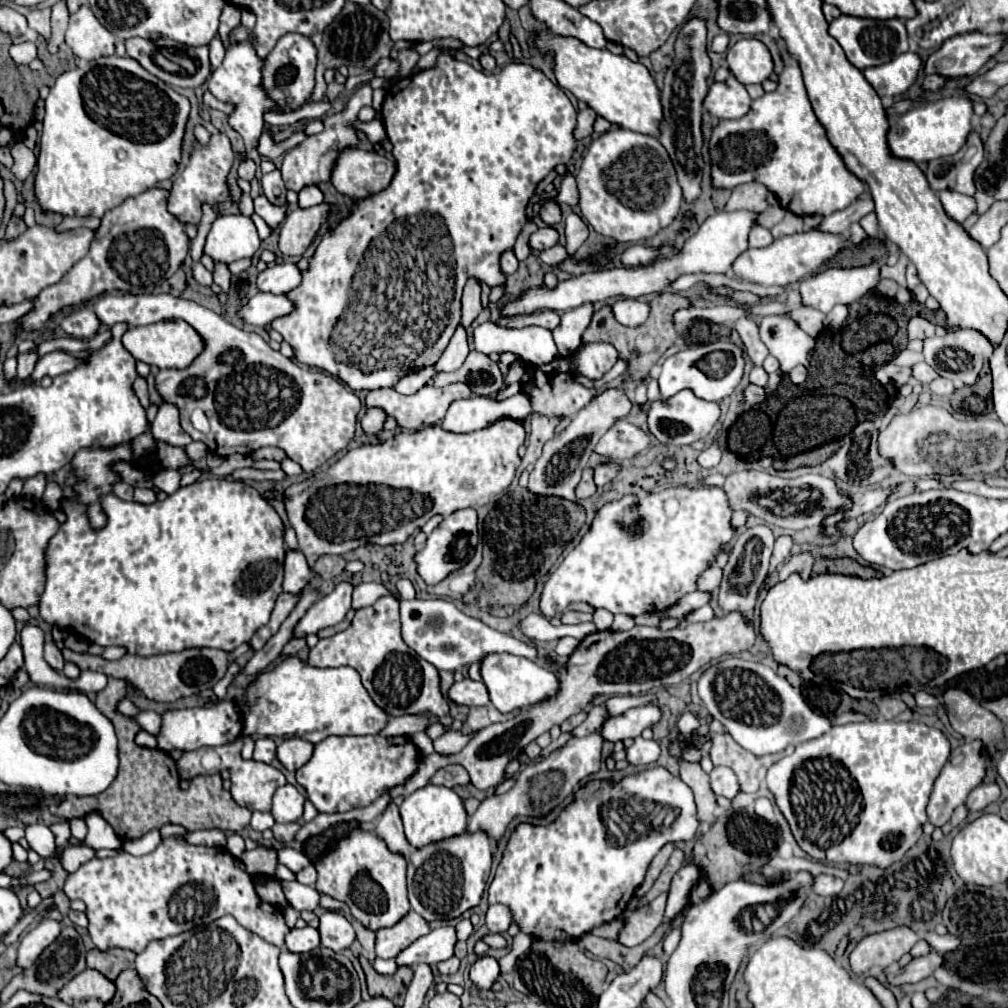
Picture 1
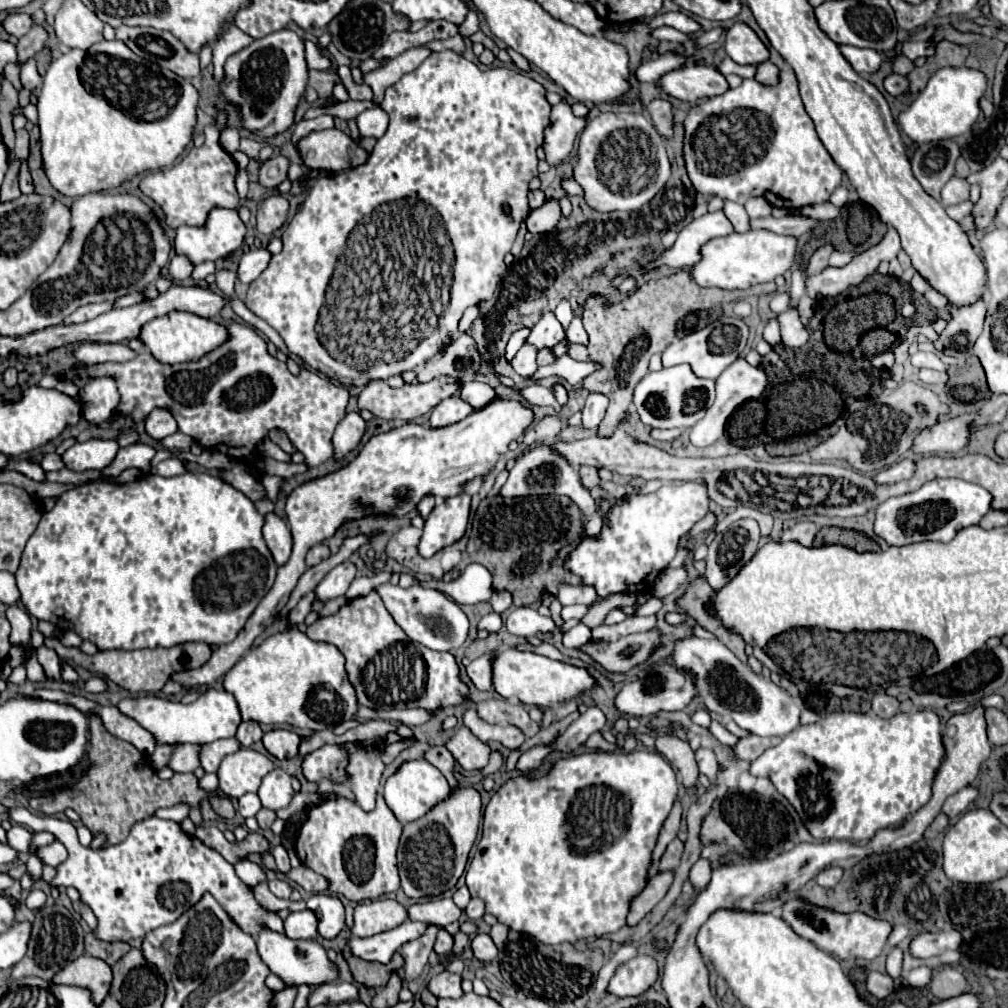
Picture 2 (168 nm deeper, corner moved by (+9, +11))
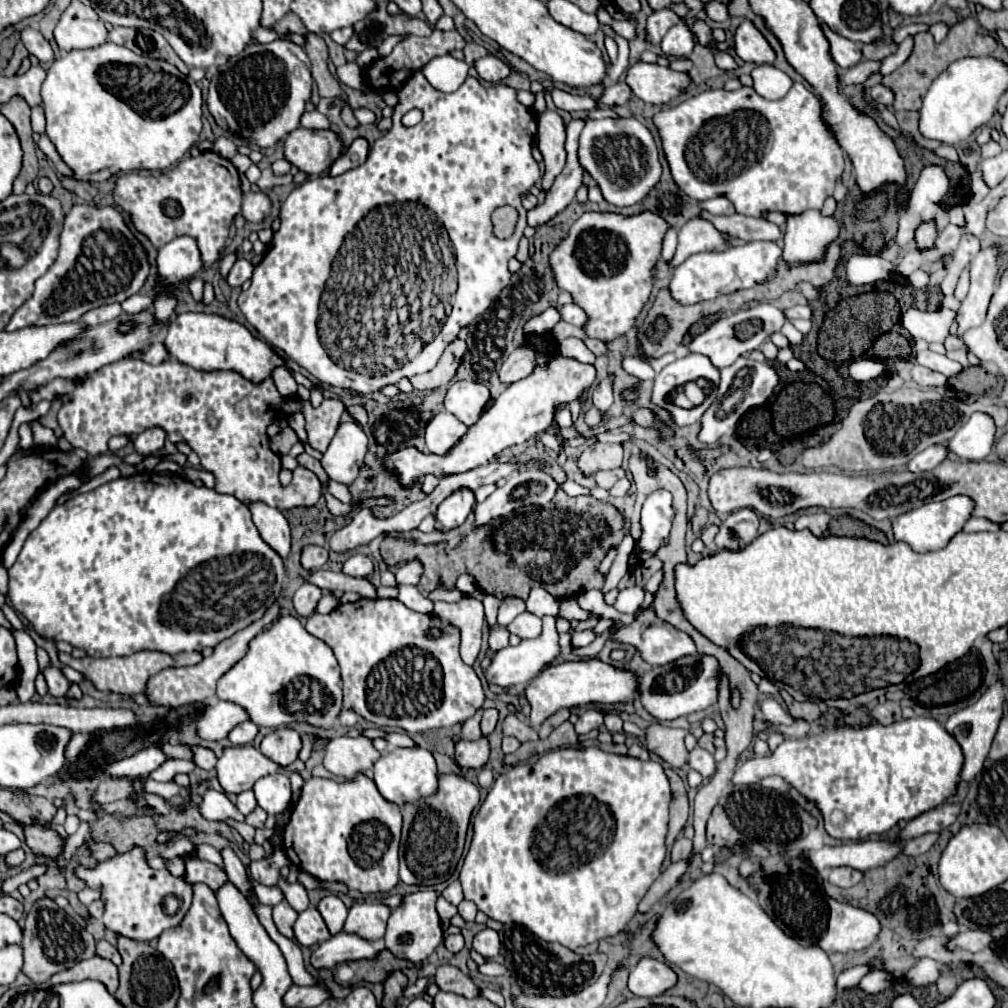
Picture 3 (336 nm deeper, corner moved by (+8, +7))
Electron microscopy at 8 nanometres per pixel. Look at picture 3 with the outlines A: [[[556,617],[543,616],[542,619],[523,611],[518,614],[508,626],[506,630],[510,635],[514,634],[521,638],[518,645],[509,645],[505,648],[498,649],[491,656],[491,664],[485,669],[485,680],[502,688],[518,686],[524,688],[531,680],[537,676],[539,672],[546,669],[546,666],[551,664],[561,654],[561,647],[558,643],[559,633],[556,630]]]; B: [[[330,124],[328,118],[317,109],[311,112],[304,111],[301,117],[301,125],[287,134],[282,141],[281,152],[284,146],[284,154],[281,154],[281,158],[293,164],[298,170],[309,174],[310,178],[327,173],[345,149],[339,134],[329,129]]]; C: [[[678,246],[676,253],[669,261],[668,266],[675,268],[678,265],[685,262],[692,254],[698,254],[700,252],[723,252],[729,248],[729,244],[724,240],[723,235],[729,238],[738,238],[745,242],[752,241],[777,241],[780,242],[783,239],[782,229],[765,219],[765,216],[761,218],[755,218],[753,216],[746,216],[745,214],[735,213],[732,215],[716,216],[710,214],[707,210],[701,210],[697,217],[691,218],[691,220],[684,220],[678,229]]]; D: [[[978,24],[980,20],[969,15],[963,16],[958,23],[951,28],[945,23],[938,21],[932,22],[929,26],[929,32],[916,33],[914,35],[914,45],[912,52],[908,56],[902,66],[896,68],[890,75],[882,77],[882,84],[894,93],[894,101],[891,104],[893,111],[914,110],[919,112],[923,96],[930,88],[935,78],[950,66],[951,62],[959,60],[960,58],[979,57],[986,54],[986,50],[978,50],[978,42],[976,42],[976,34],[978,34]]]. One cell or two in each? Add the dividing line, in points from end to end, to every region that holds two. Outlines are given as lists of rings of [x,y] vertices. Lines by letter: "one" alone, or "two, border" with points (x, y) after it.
A: two, border (541, 619), (542, 627), (538, 635), (521, 639)
B: two, border (300, 125), (312, 129), (328, 129)
C: two, border (697, 216), (706, 219), (723, 234)
D: two, border (949, 28), (945, 38), (940, 42), (936, 42), (928, 33)

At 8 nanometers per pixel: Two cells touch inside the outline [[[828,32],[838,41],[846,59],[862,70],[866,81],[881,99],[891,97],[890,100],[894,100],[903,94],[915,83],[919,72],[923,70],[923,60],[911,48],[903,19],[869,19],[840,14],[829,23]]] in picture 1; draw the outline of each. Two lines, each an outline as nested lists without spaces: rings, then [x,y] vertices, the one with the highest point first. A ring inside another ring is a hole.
[[[840,14],[829,23],[828,32],[838,41],[846,54],[846,59],[860,70],[886,64],[888,61],[892,61],[894,56],[901,55],[901,53],[911,49],[903,19],[869,19]]]
[[[914,49],[894,56],[886,64],[875,65],[862,70],[866,81],[878,93],[881,99],[903,94],[916,81],[919,72],[923,70],[923,60]]]

